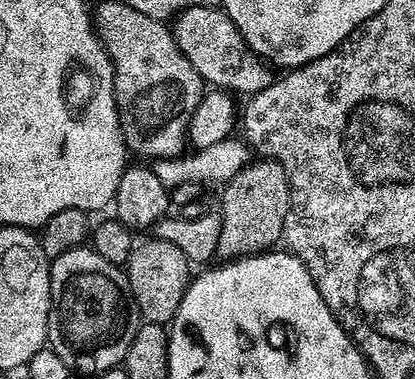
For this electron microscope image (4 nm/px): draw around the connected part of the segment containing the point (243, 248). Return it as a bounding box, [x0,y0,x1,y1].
[218,158,290,261]

